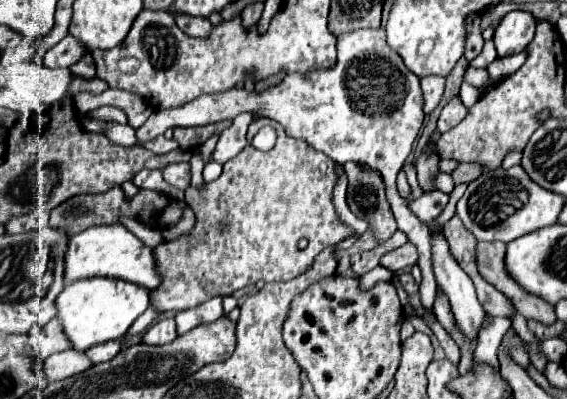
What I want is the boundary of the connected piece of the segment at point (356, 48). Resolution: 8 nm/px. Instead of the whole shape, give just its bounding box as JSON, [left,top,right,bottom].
[137,28,437,310]

